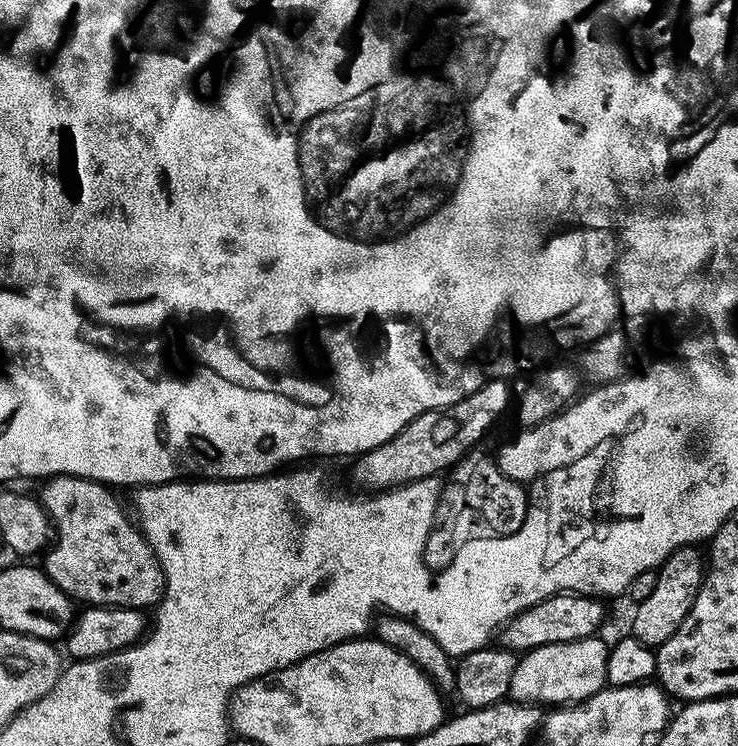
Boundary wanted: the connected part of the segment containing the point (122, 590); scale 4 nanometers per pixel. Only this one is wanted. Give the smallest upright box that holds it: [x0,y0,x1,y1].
[38,476,164,609]

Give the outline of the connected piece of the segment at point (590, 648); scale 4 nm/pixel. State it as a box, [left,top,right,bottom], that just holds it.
[508,635,609,706]

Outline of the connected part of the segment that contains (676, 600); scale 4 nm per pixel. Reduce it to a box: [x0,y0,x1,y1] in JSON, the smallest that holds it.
[630,546,702,650]

